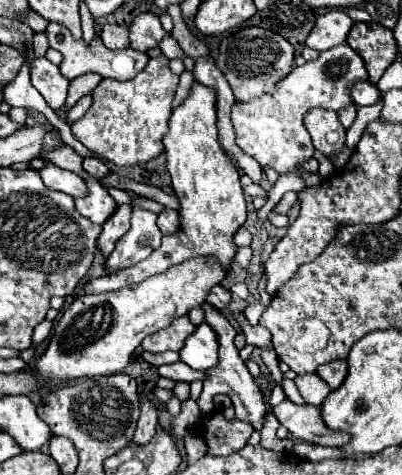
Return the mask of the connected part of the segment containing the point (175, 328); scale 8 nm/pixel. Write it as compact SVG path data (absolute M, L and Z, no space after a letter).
M187 315L177 317L173 325L167 329L161 329L161 333L153 333L153 337L145 337L141 343L143 351L149 353L163 353L163 351L181 351L185 345L185 337L195 331L195 325L187 319Z

